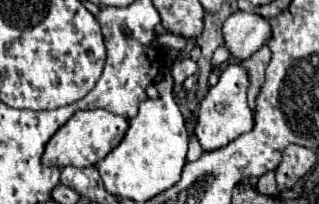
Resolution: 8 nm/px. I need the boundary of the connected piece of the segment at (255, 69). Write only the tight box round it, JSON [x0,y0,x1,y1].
[237,46,271,110]

